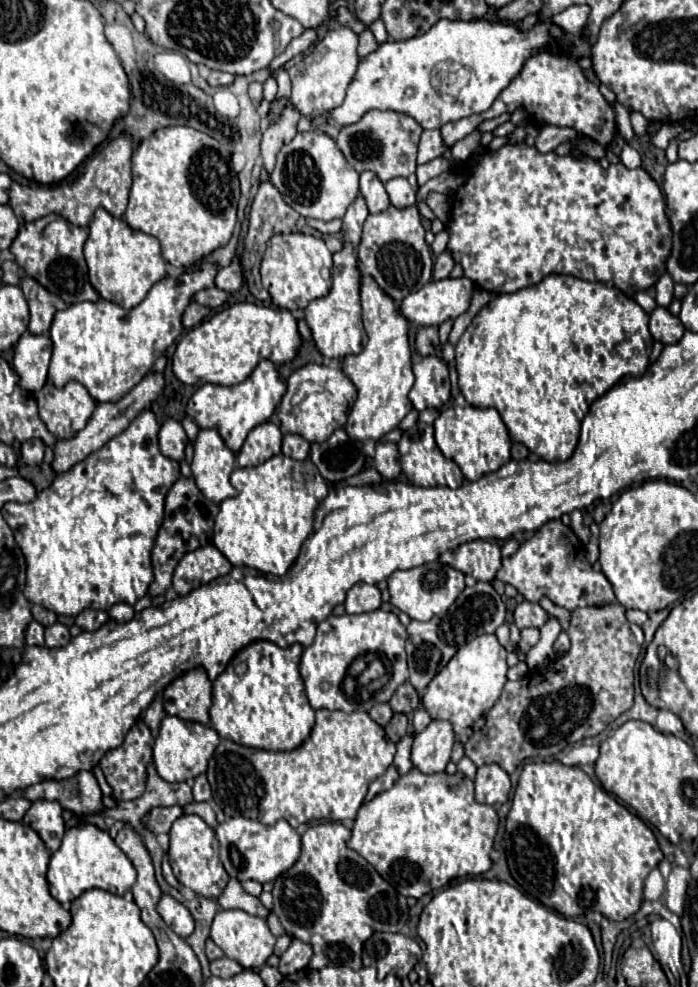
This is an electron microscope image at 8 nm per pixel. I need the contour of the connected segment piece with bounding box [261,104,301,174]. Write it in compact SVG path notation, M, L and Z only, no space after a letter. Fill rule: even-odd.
M287 104L287 108L281 114L281 118L263 132L261 158L263 158L263 168L267 170L267 174L273 172L275 158L277 158L277 152L281 150L281 146L287 144L289 140L293 140L293 136L297 134L299 118L301 118L299 112L291 104Z

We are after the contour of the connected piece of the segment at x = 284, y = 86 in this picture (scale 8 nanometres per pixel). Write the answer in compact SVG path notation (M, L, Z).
M281 70L275 78L277 78L277 84L279 84L279 92L277 92L277 96L289 100L289 96L291 96L291 80L289 80L287 70Z

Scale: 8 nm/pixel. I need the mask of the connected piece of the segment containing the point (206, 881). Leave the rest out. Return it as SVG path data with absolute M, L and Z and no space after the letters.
M183 814L173 822L169 832L169 864L175 878L203 898L219 898L225 884L229 882L229 874L219 860L215 832L199 816Z

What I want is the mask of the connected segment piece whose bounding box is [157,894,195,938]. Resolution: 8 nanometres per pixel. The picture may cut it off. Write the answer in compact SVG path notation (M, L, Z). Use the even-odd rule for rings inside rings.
M163 894L161 900L159 900L159 906L157 906L161 918L165 920L165 924L181 938L187 938L193 934L193 928L195 928L195 922L193 922L193 916L191 912L183 906L182 903L177 902L175 898L171 898L169 894Z

